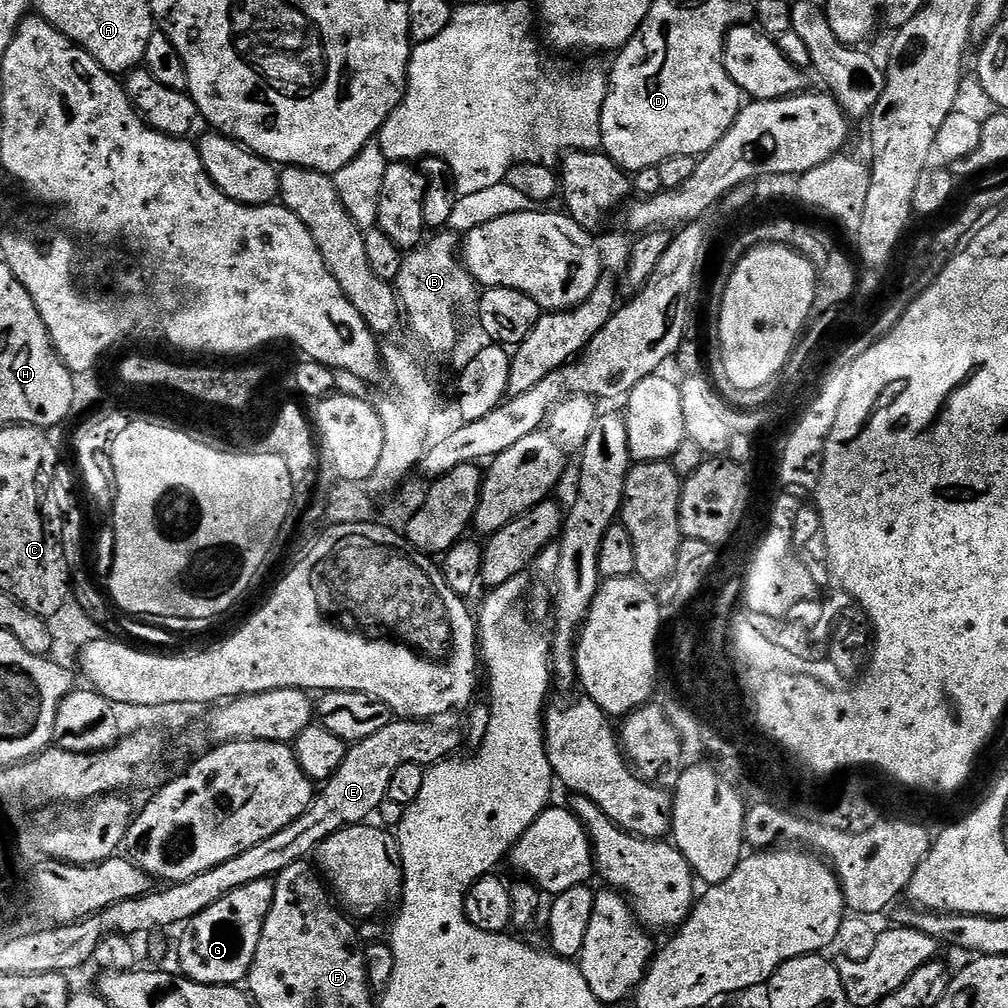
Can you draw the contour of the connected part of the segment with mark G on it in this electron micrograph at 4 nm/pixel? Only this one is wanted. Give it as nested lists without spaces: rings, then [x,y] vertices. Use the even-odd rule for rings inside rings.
[[[271,879],[250,882],[250,886],[242,886],[226,894],[222,902],[214,902],[210,910],[202,910],[202,914],[183,925],[181,932],[184,933],[176,948],[182,975],[199,984],[236,986],[247,981],[258,942],[262,938],[264,923],[274,902],[275,889],[275,883]]]

